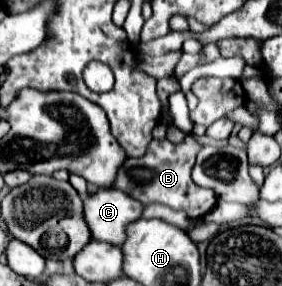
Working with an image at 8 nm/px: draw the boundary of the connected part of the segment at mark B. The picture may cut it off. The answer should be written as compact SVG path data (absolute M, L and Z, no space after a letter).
M191 135L185 137L181 145L173 145L167 139L153 139L147 147L147 153L139 159L125 159L125 163L117 169L117 177L111 187L127 193L129 197L141 201L143 205L161 203L173 211L185 211L193 219L205 217L217 203L215 193L211 189L199 187L191 179L191 167L199 153L199 145Z

